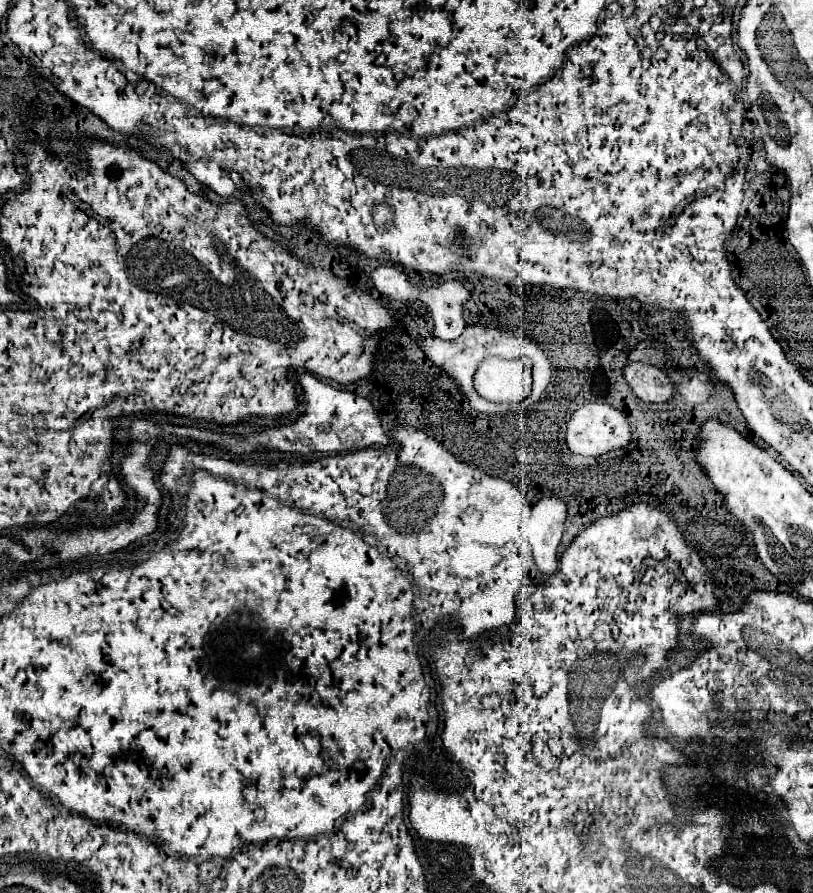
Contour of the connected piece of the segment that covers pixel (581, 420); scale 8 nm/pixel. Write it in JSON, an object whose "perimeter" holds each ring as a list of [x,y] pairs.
{"perimeter":[[[586,402],[582,404],[572,418],[568,420],[566,428],[566,446],[572,454],[580,456],[600,456],[602,452],[608,452],[612,448],[622,448],[631,440],[631,428],[626,422],[626,416],[618,412],[616,408],[602,404],[602,402]]]}

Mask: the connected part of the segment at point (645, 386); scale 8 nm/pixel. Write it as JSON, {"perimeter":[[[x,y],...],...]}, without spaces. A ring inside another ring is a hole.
{"perimeter":[[[628,362],[622,368],[622,376],[630,390],[644,402],[666,402],[672,396],[672,384],[668,376],[646,362]]]}

